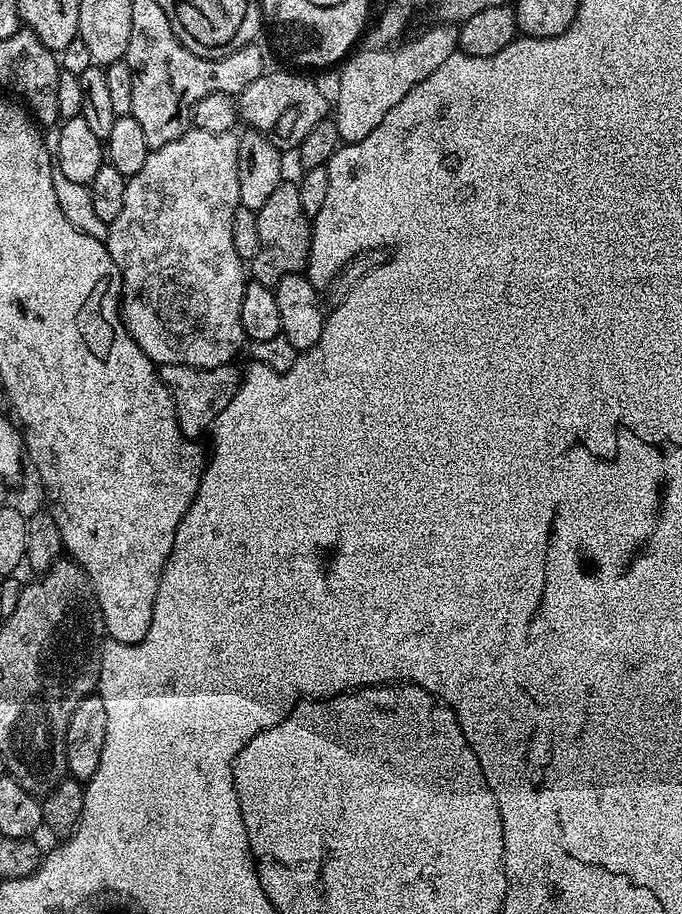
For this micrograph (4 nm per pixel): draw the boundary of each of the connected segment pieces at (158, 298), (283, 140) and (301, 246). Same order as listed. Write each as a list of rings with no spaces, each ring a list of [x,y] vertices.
[[[189,130],[182,133],[174,142],[166,142],[166,146],[153,148],[148,153],[146,162],[138,174],[127,177],[126,195],[122,198],[122,210],[118,218],[108,225],[107,246],[108,252],[120,268],[120,276],[124,285],[120,291],[120,314],[124,317],[124,324],[128,332],[138,342],[138,346],[152,363],[181,364],[195,368],[213,368],[223,364],[232,364],[235,361],[236,351],[245,347],[246,337],[242,330],[242,294],[246,283],[246,262],[238,258],[238,250],[234,250],[234,214],[240,209],[240,195],[238,194],[238,146],[239,135],[235,131],[226,134],[206,134]]]
[[[265,71],[264,75],[254,78],[246,90],[238,93],[238,116],[253,132],[261,132],[275,148],[281,150],[299,149],[302,138],[318,126],[330,112],[330,100],[312,80],[295,76],[292,72]]]
[[[282,182],[274,194],[255,212],[258,222],[258,254],[250,261],[250,276],[257,284],[275,286],[282,278],[308,267],[312,245],[312,220],[302,208],[299,183]]]

